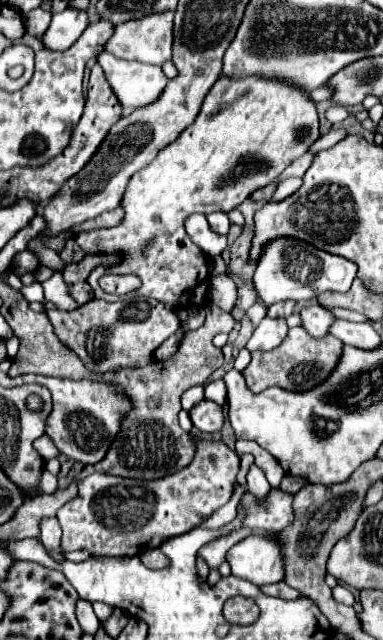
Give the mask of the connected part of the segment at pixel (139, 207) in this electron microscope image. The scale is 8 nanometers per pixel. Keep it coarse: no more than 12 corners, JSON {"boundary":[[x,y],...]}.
{"boundary":[[219,77],[195,121],[135,173],[111,229],[139,298],[205,303],[191,213],[231,211],[319,139],[309,95]]}

